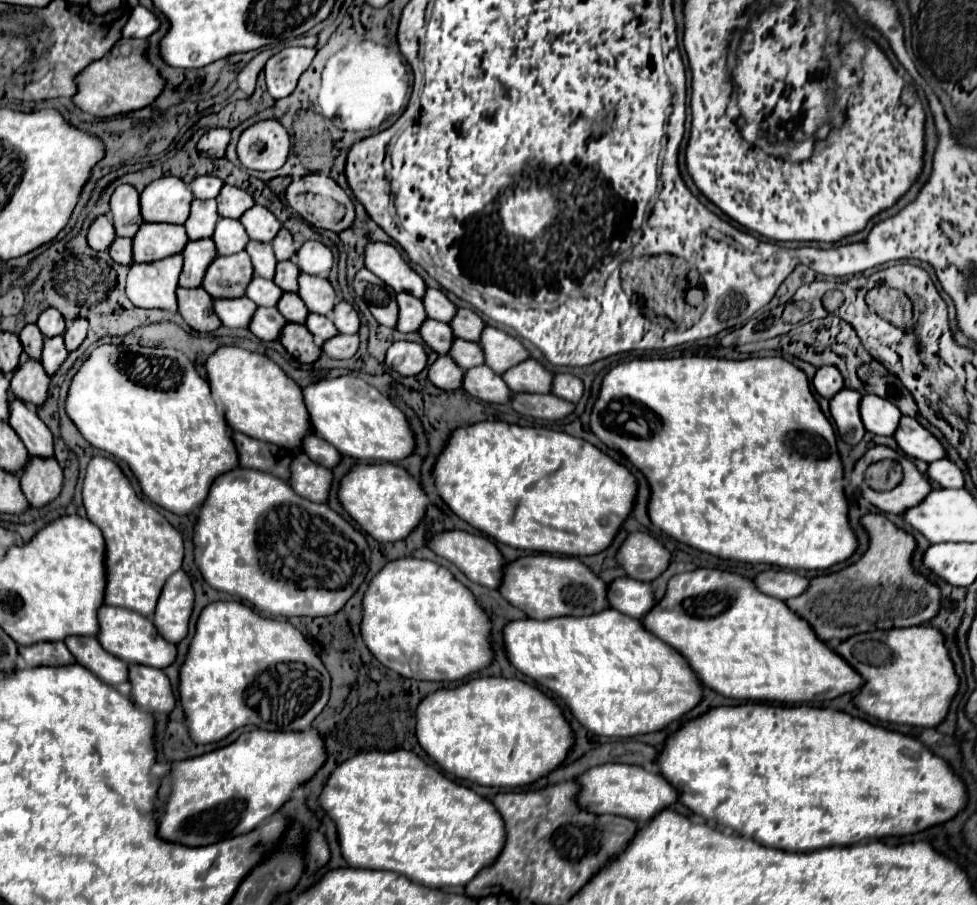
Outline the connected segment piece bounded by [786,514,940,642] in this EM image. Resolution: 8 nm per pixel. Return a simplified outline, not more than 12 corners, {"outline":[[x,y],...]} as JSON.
{"outline":[[880,514],[862,558],[786,600],[824,642],[918,626],[940,588]]}

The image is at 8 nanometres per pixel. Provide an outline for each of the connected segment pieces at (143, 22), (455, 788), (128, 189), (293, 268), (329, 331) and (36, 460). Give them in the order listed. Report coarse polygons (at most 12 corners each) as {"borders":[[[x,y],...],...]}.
{"borders":[[[134,6],[122,28],[124,38],[148,38],[156,16]],[[406,750],[318,804],[350,866],[464,886],[504,846],[486,798]],[[120,184],[110,196],[116,236],[132,238],[140,224],[138,190]],[[292,260],[278,262],[276,286],[284,292],[298,290],[298,266]],[[310,314],[304,324],[310,334],[322,338],[336,336],[332,320]],[[30,456],[20,484],[30,506],[60,494],[62,468],[54,458]]]}

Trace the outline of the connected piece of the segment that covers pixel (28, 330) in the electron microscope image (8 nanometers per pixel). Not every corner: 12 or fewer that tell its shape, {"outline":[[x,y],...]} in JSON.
{"outline":[[36,324],[18,336],[30,358],[40,360],[44,336]]}

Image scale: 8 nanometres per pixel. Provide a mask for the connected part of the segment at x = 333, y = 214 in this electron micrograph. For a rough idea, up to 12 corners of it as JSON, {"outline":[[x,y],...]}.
{"outline":[[318,172],[286,186],[286,204],[314,228],[342,232],[352,196]]}

